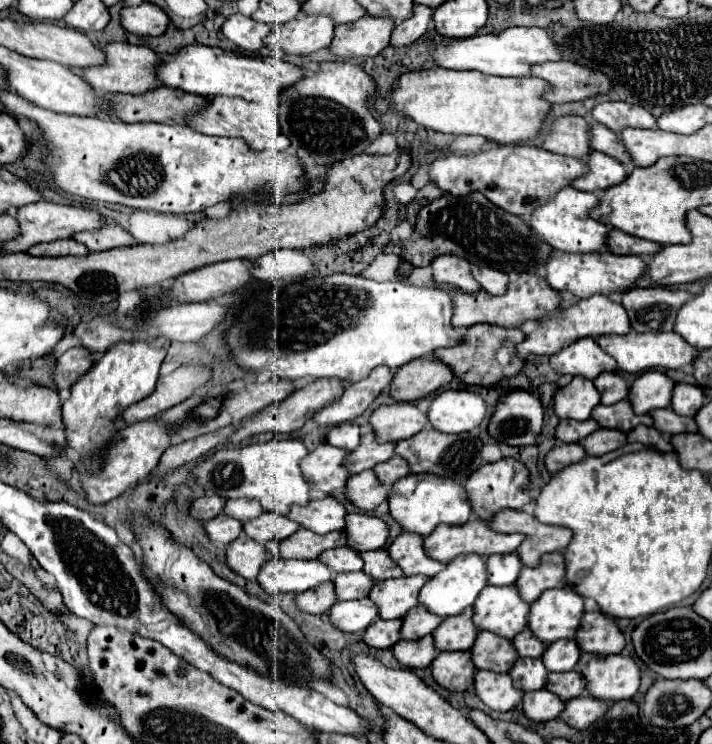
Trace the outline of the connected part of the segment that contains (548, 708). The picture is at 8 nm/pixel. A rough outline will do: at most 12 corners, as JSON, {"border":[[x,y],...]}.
{"border":[[545,688],[525,692],[523,712],[537,722],[555,720],[565,702]]}

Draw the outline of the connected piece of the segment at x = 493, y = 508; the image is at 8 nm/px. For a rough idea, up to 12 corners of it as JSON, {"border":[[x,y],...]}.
{"border":[[503,458],[475,470],[465,488],[483,522],[531,502],[531,474]]}

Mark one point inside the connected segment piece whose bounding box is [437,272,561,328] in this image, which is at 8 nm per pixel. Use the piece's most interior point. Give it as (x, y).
(527, 298)

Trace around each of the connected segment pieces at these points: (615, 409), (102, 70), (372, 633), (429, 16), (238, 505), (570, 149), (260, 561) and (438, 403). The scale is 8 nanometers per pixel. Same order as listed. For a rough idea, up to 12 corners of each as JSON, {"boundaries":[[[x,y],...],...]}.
{"boundaries":[[[629,400],[599,404],[593,410],[603,428],[621,432],[637,424],[653,426],[649,414],[637,416]],[[127,42],[101,46],[101,66],[77,68],[97,92],[157,88],[159,56]],[[377,620],[365,630],[373,648],[391,648],[401,640],[403,620]],[[417,4],[413,16],[395,26],[393,46],[407,46],[425,34],[433,8]],[[227,500],[223,514],[241,522],[261,516],[257,500]],[[555,118],[541,148],[585,160],[587,120]],[[247,534],[229,544],[227,564],[255,580],[271,550]],[[445,390],[427,410],[447,434],[477,428],[487,402],[471,390]]]}

